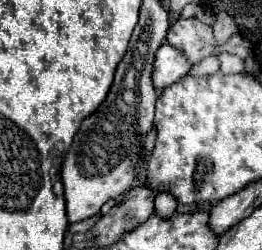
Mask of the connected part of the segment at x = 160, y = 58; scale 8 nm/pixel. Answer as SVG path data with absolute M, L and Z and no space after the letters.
M162 44L158 54L156 54L156 62L154 62L154 86L158 90L164 90L166 86L178 82L180 78L184 78L190 72L192 64L188 62L186 54L170 44Z

